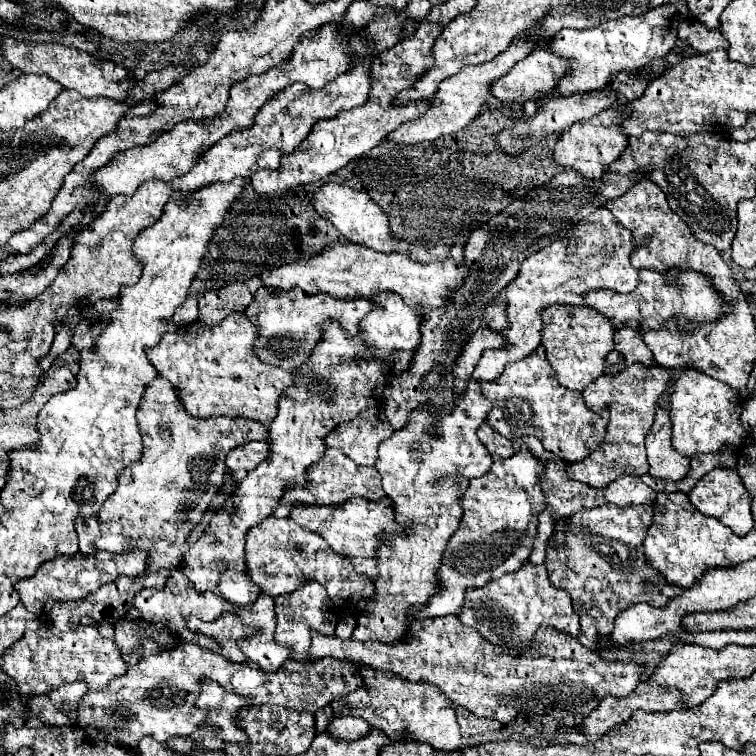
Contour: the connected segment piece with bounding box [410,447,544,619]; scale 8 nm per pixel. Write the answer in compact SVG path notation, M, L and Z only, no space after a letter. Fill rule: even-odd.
M522 447L522 451L518 451L516 455L502 459L502 461L494 461L490 467L490 473L486 473L484 477L476 477L470 481L466 493L464 493L464 513L460 519L458 529L454 531L454 535L448 541L448 549L444 553L444 559L436 571L436 579L438 579L438 593L432 595L428 599L426 605L422 605L420 609L410 609L410 619L426 619L426 617L444 617L450 613L458 613L464 605L464 593L466 589L472 587L482 587L484 583L498 579L504 573L510 571L518 571L532 549L532 539L536 535L536 523L538 523L538 511L542 511L544 507L544 495L538 483L538 475L540 469L544 469L540 465L540 461L526 449Z

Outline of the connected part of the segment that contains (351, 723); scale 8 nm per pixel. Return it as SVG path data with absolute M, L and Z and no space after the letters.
M332 717L326 733L338 743L350 743L362 739L368 733L368 723L360 717Z

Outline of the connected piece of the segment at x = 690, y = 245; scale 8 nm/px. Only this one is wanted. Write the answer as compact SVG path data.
M640 179L622 197L608 201L606 209L616 217L616 221L622 227L630 229L632 237L638 243L642 243L630 255L632 267L636 269L652 267L656 271L664 271L664 267L684 267L684 269L694 269L694 271L708 271L708 275L714 277L714 283L720 287L720 291L724 291L724 295L738 295L740 287L734 283L730 269L724 263L720 251L694 239L690 227L682 223L670 211L666 195L652 181Z

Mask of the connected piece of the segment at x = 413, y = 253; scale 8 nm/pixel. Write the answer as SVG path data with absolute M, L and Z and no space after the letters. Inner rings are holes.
M326 183L320 189L316 189L316 193L310 199L312 199L312 205L318 211L318 215L328 219L332 225L336 225L336 229L352 243L362 243L362 245L366 245L366 247L378 252L391 253L396 251L406 254L411 259L421 263L444 260L447 257L447 253L451 251L450 246L443 244L435 244L432 246L435 248L425 250L420 245L392 237L390 224L384 211L382 211L382 207L378 207L364 191L354 191L354 189L346 187L346 185ZM407 249L409 250L407 251Z

